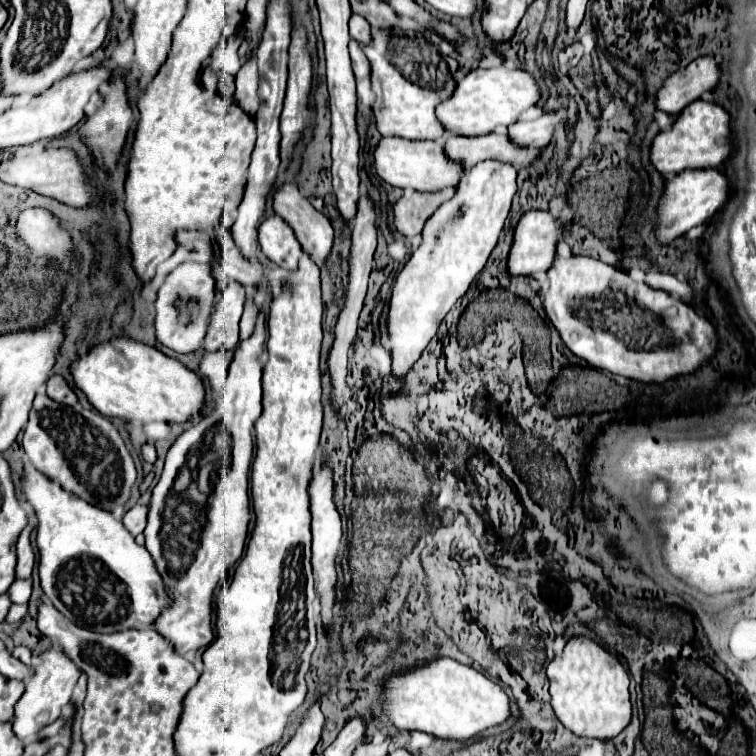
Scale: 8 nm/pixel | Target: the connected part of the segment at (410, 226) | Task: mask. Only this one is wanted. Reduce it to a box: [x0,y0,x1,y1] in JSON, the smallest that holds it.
[394,188,454,238]

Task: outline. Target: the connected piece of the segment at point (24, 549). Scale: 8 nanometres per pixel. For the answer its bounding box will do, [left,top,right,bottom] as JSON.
[16,526,34,578]

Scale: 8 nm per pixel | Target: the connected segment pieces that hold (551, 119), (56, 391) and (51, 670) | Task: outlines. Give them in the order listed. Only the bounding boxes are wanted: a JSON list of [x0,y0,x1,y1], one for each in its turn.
[[508,112,556,148],[46,376,76,406],[14,646,80,740]]

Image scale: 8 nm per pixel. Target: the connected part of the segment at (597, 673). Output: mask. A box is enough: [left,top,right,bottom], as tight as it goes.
[546,638,632,740]

